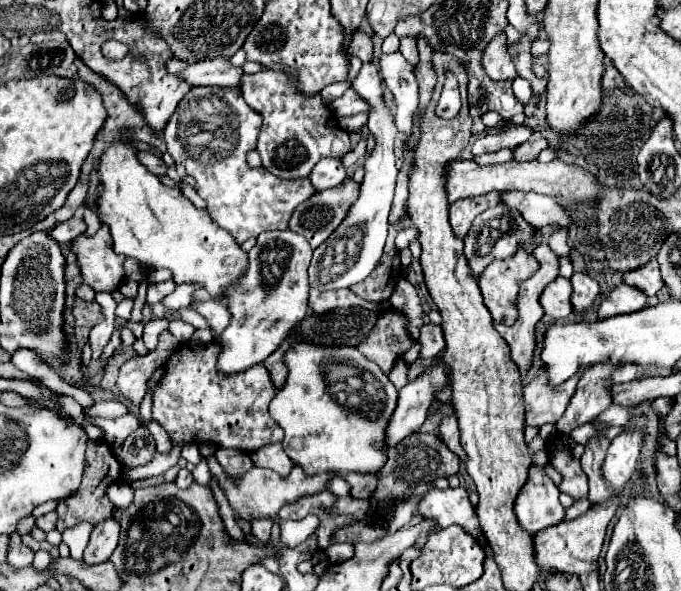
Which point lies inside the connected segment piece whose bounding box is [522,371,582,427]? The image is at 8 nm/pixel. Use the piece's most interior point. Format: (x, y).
(544, 404)

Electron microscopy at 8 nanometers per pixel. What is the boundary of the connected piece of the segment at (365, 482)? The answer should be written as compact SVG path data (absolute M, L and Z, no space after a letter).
M358 473L346 475L346 481L350 483L352 497L356 497L356 499L368 499L374 493L376 483L378 483L378 479L374 479L374 475L358 475Z

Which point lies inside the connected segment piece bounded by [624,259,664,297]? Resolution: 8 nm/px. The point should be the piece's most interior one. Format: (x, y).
(647, 277)

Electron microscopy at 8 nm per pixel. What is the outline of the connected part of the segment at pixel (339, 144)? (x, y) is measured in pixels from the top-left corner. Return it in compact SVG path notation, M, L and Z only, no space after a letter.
M284 71L244 73L240 85L244 101L262 115L262 131L256 151L264 167L282 179L308 177L322 157L342 157L350 151L350 137L338 127L336 117L324 105L320 95L304 97L294 87L294 77Z

